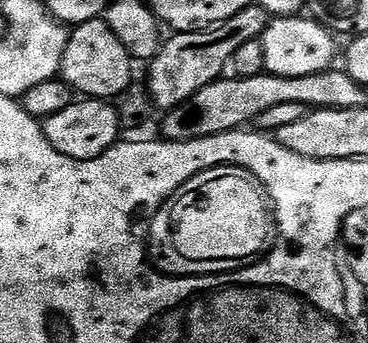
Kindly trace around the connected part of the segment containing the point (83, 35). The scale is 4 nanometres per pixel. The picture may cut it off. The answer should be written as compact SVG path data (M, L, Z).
M99 17L77 24L70 31L70 40L60 61L60 78L79 96L114 101L135 82L134 67L136 63L130 58L128 49L124 49L116 33L108 29L105 18Z

